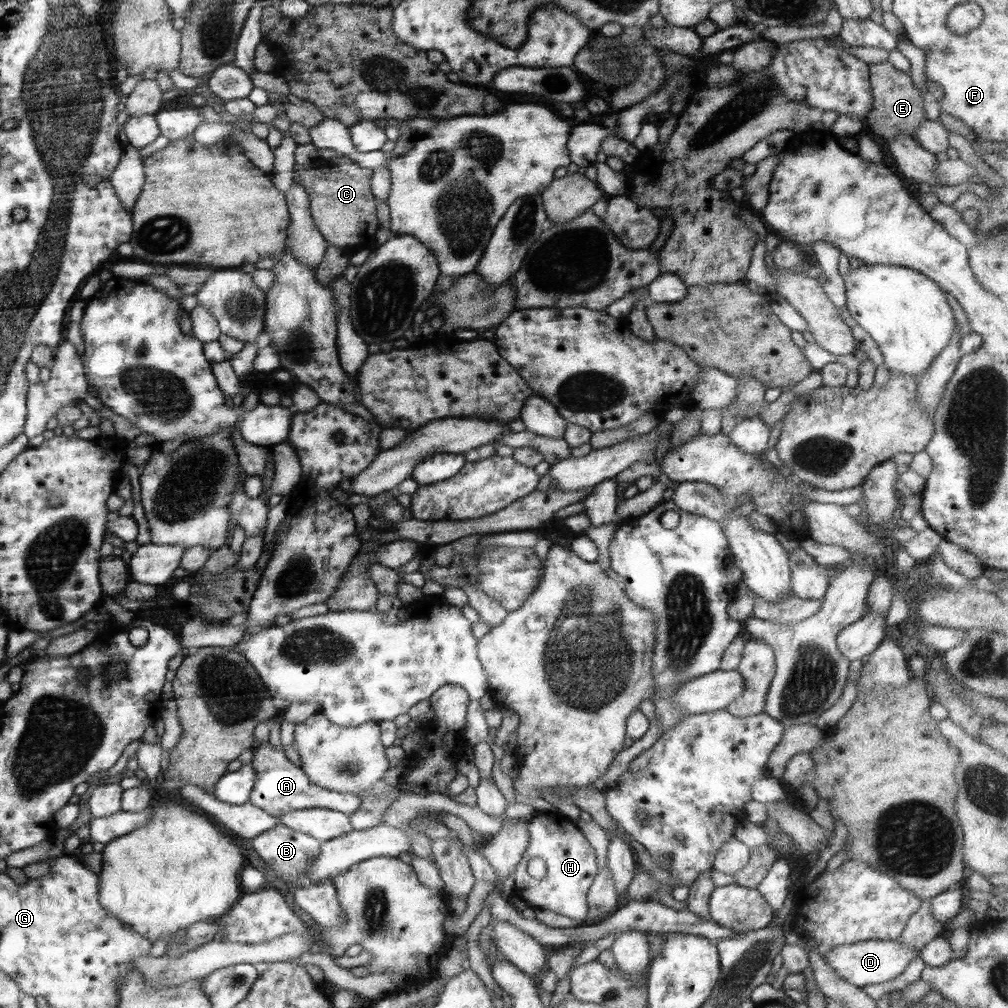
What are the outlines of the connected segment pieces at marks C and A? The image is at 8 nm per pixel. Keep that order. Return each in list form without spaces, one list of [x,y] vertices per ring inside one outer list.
[[[317,158],[313,163],[293,166],[293,182],[301,187],[309,196],[309,209],[316,228],[322,236],[336,248],[355,252],[361,249],[375,251],[376,231],[379,229],[377,219],[377,199],[371,191],[373,170],[352,162],[350,159]]]
[[[259,742],[253,746],[254,758],[251,766],[256,772],[256,781],[250,803],[254,807],[264,810],[274,817],[288,814],[292,811],[304,810],[308,808],[326,808],[336,810],[348,817],[354,815],[362,807],[362,800],[354,794],[343,794],[326,790],[324,787],[310,785],[310,780],[301,766],[291,762],[282,750],[274,749],[269,742]]]

